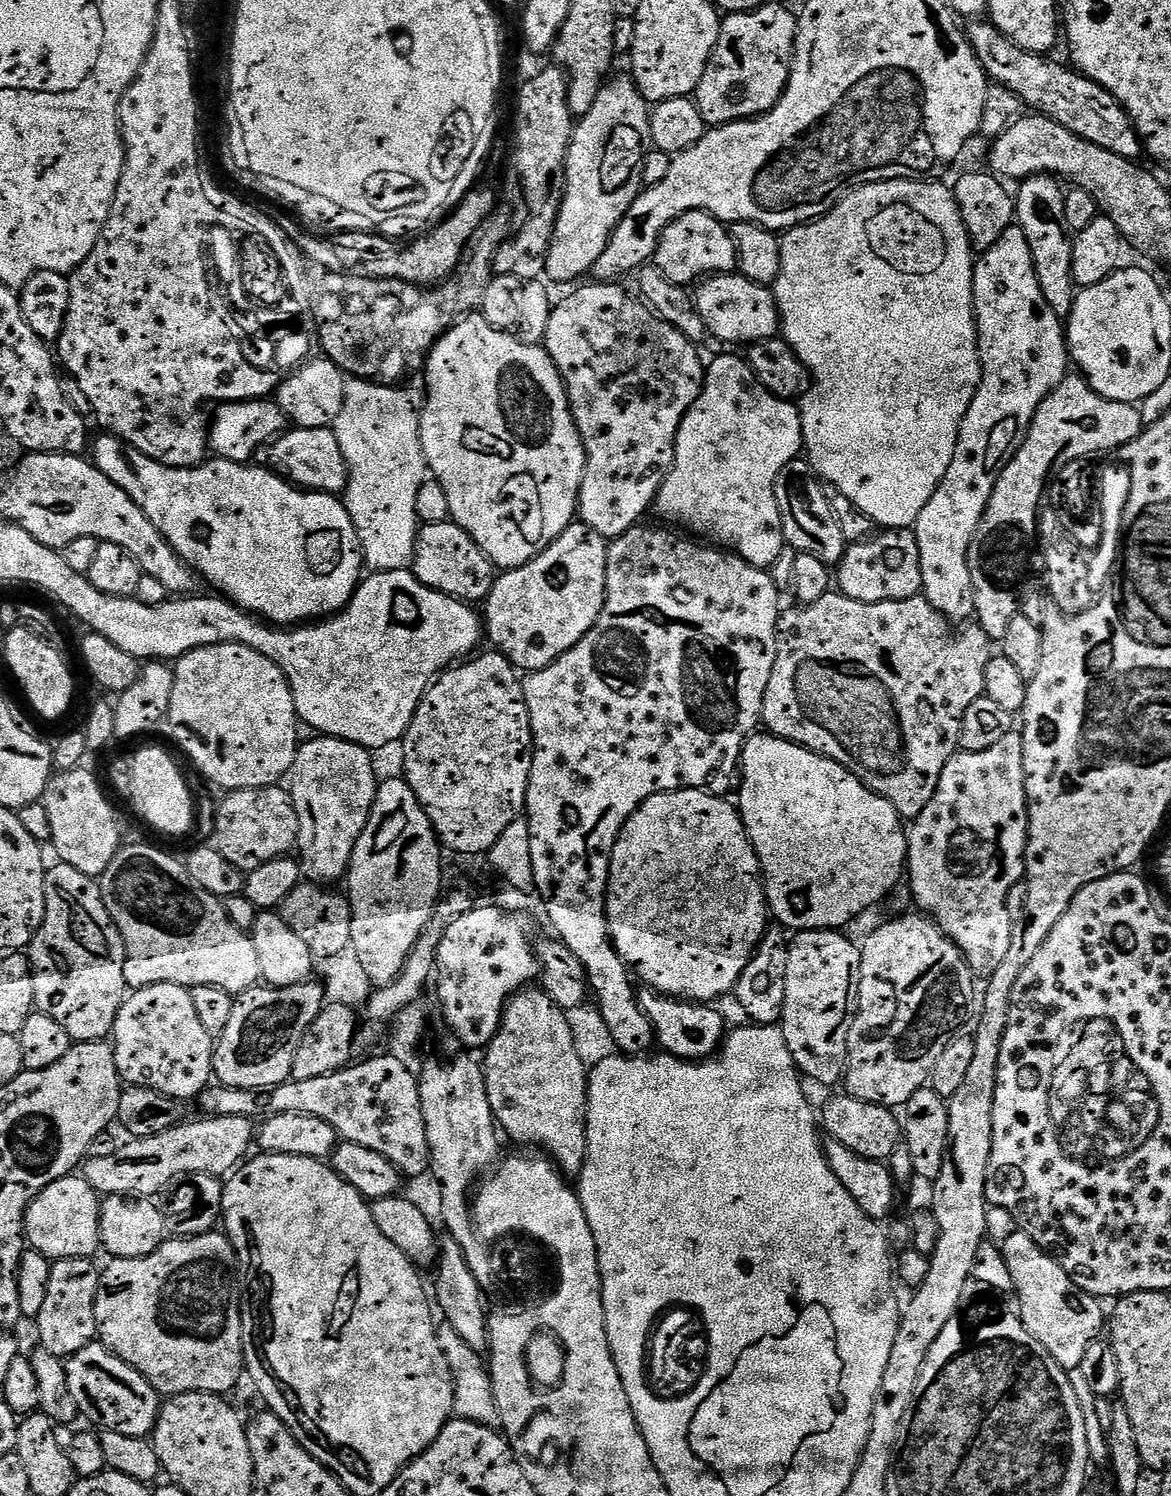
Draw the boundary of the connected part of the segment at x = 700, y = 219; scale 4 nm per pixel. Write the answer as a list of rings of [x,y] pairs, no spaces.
[[[684,212],[660,235],[654,266],[670,283],[681,286],[695,285],[709,276],[735,273],[738,265],[732,233],[723,220],[715,220],[709,212]]]

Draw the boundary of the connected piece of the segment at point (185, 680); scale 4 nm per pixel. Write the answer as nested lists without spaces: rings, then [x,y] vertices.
[[[215,644],[187,652],[175,661],[174,671],[176,682],[166,724],[172,727],[181,750],[210,783],[223,790],[271,788],[291,773],[298,747],[298,717],[290,682],[273,660],[244,644]]]

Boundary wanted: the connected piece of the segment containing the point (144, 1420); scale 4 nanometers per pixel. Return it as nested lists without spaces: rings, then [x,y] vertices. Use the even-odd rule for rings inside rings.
[[[99,1342],[87,1344],[78,1354],[64,1360],[66,1382],[70,1382],[70,1394],[78,1402],[81,1417],[89,1420],[97,1429],[117,1432],[123,1436],[151,1437],[152,1429],[160,1413],[162,1397],[151,1382],[138,1370],[134,1370],[122,1358]]]

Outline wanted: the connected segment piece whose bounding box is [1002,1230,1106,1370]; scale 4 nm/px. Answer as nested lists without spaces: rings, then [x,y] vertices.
[[[1012,1230],[1002,1243],[1006,1266],[1010,1269],[1012,1292],[1020,1303],[1018,1315],[1038,1342],[1065,1370],[1079,1369],[1082,1357],[1090,1344],[1101,1339],[1100,1331],[1106,1328],[1106,1308],[1097,1297],[1083,1292],[1079,1286],[1062,1270],[1060,1263],[1048,1252],[1038,1247],[1034,1238],[1025,1232]]]

